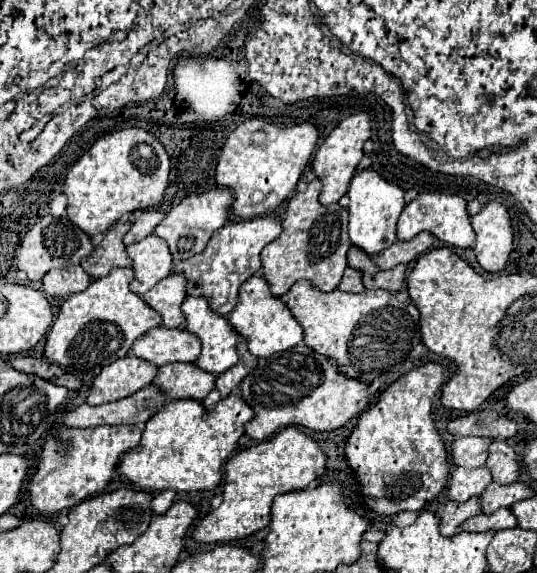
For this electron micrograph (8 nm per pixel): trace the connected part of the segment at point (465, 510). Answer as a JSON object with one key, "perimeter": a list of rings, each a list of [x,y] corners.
{"perimeter":[[[472,497],[468,501],[464,501],[464,503],[448,501],[444,505],[442,513],[440,513],[440,517],[442,517],[442,535],[448,535],[450,537],[450,535],[458,533],[458,527],[466,519],[470,519],[470,517],[474,517],[478,513],[482,513],[482,505],[480,505],[480,499],[478,497]]]}

